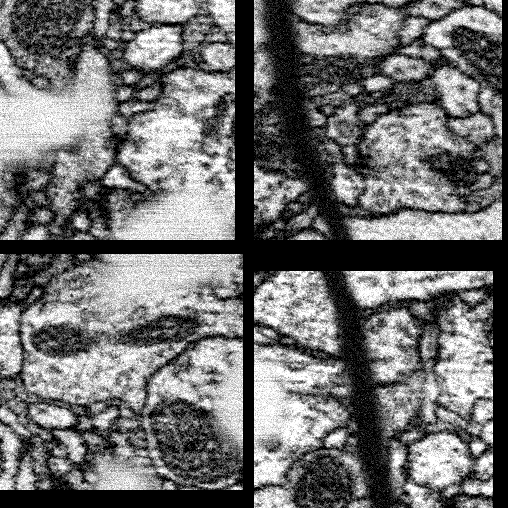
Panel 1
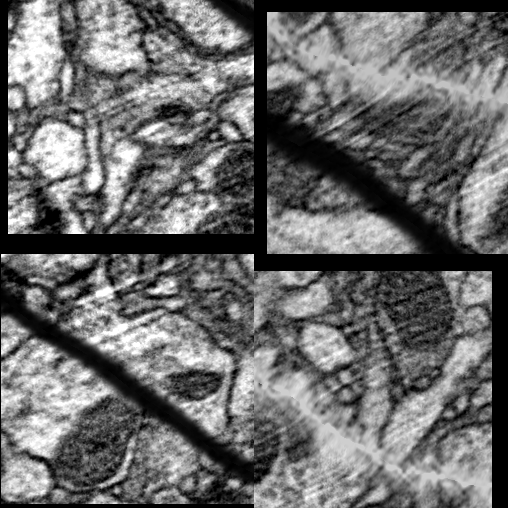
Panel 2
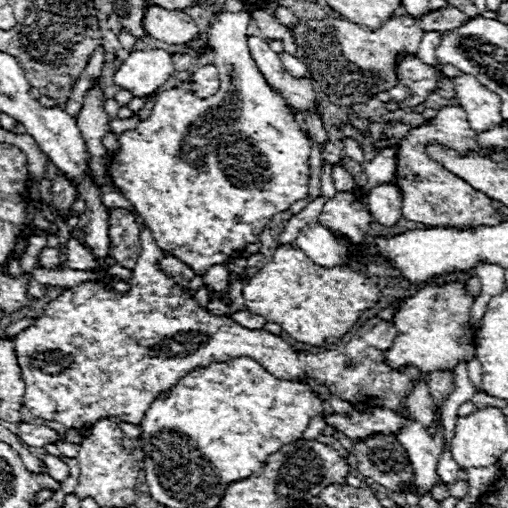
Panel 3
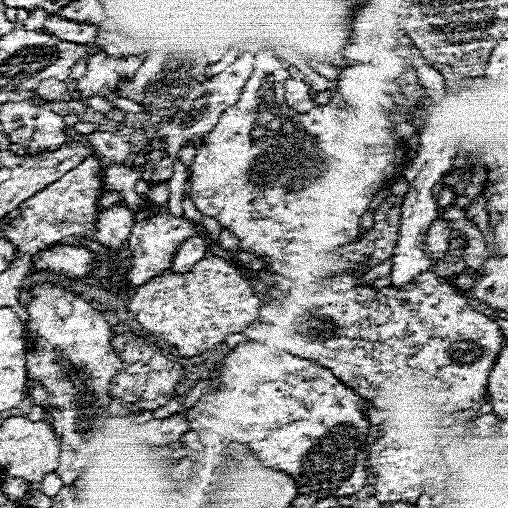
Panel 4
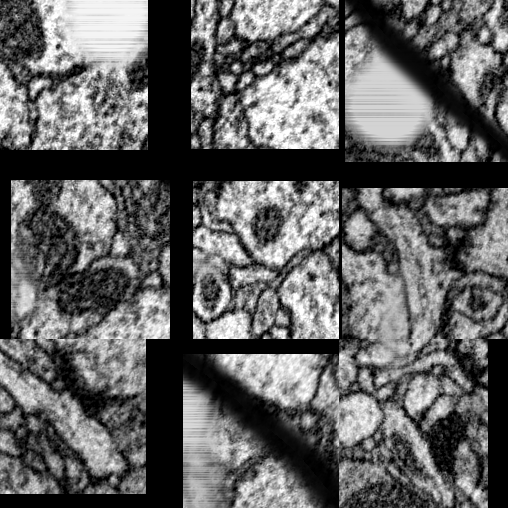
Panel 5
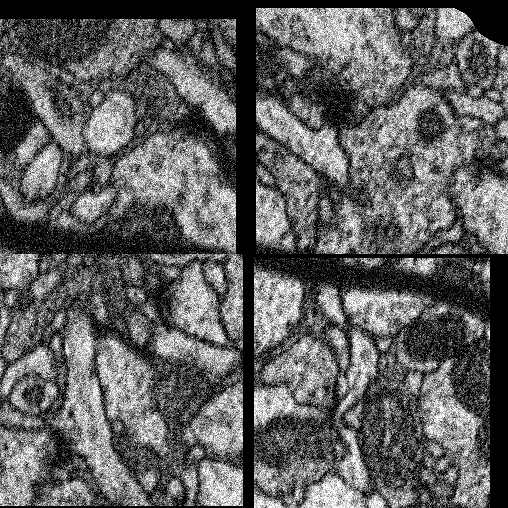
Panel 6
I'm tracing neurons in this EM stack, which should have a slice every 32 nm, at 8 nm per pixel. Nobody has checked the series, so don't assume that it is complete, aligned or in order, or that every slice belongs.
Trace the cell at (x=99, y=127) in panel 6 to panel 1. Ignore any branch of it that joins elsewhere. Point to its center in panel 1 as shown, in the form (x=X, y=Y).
(x=150, y=50)

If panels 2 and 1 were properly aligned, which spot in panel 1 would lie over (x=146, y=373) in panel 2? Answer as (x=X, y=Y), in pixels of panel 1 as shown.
(x=105, y=327)

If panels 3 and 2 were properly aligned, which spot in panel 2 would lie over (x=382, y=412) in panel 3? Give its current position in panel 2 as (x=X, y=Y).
(x=158, y=121)

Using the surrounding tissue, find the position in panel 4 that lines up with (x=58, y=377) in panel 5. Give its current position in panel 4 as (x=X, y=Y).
(x=394, y=189)

